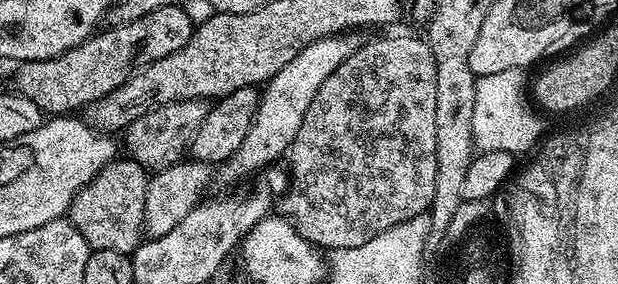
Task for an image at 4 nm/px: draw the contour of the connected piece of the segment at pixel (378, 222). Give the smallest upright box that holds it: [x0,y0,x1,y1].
[280,35,437,252]

